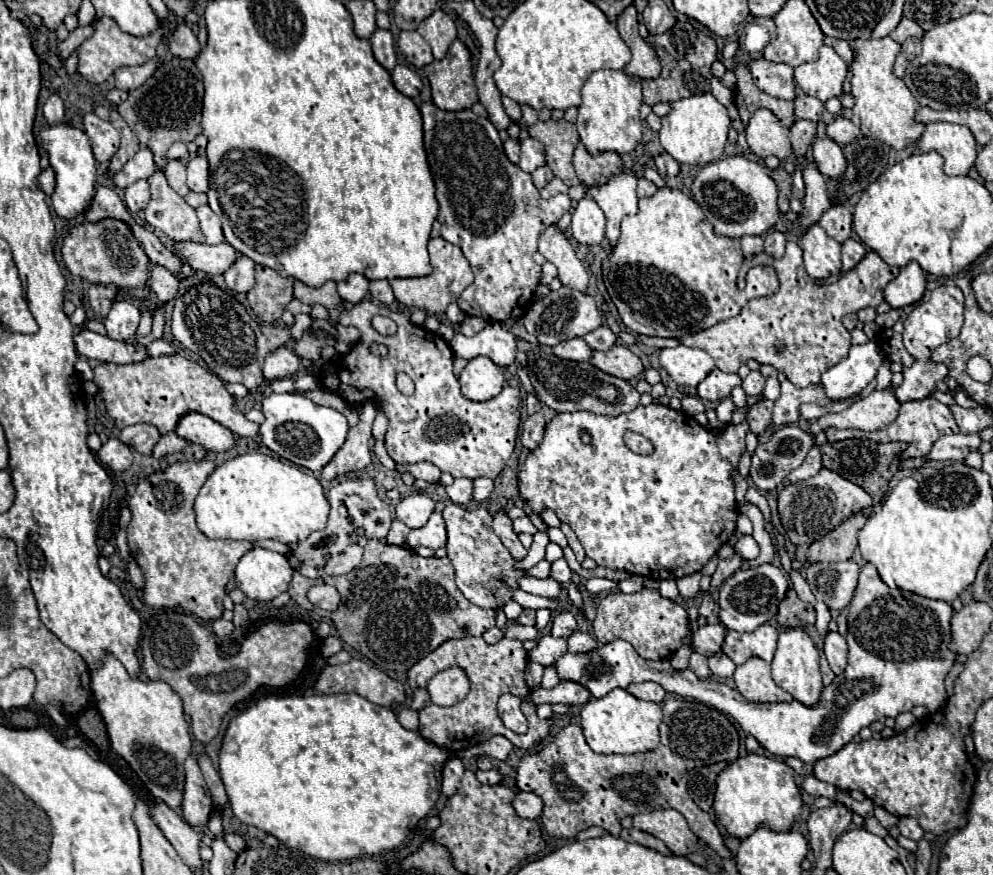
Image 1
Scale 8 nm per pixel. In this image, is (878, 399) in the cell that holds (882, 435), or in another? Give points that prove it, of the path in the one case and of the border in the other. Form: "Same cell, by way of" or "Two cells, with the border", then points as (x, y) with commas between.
Two cells, with the border (824, 432), (830, 427), (838, 428), (839, 430), (864, 430), (865, 432), (884, 430), (895, 421), (902, 403)

